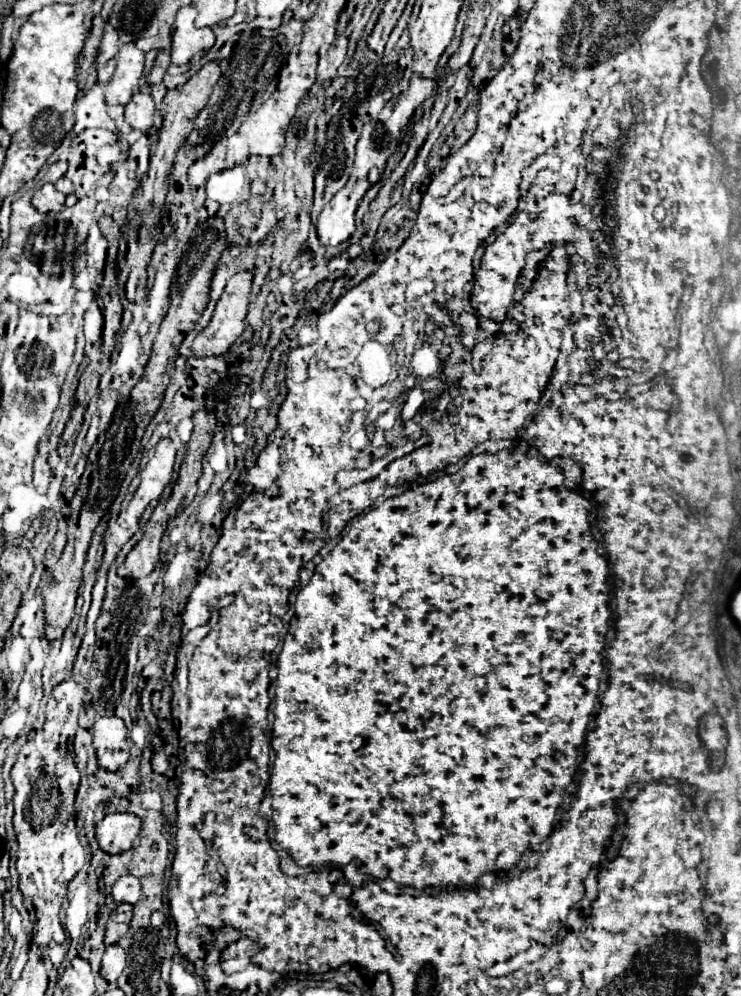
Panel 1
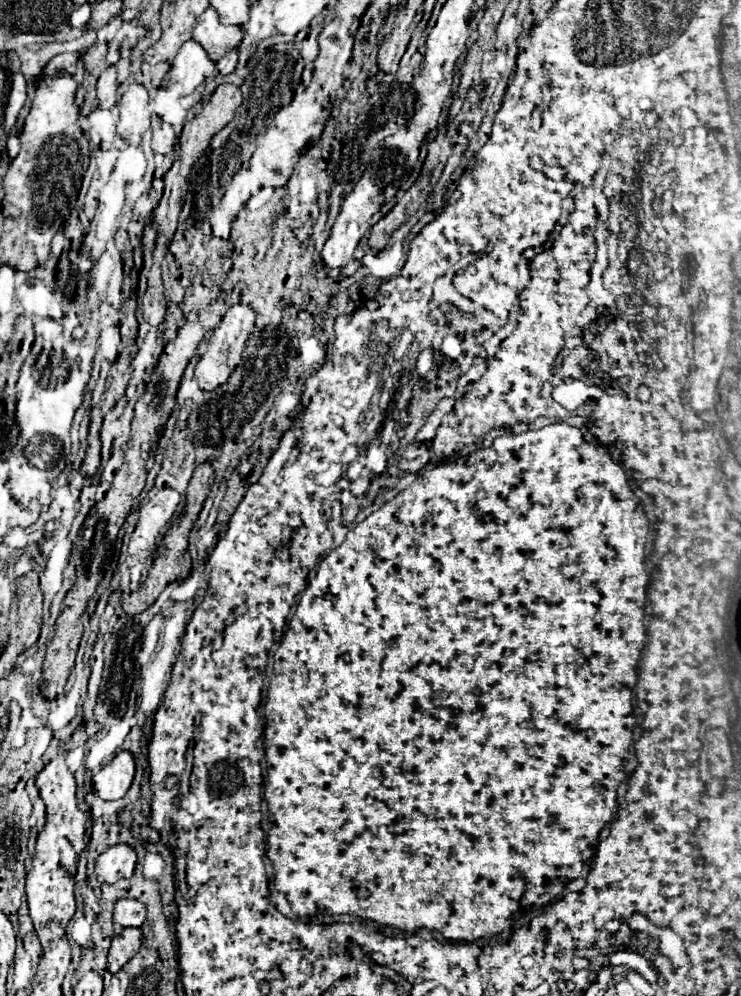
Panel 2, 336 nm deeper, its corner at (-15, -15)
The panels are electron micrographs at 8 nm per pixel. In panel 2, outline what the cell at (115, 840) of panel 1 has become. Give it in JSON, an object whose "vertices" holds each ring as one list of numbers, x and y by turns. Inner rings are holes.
{"vertices":[[115,844,99,854,95,872,97,878,105,884,115,884,121,878,131,878,135,870,137,854,129,844]]}

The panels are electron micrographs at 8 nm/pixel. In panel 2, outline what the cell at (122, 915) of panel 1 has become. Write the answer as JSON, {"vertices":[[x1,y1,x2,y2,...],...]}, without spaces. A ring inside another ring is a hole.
{"vertices":[[125,928,121,934,117,934,111,940,111,950,109,950,109,972,115,974,119,972,141,948,141,930,139,928]]}

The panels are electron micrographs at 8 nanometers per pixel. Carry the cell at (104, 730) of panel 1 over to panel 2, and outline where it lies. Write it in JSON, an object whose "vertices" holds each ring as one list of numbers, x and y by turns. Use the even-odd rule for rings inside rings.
{"vertices":[[121,750,93,778,95,794,103,800,119,800,127,794,135,774,135,758,129,750]]}

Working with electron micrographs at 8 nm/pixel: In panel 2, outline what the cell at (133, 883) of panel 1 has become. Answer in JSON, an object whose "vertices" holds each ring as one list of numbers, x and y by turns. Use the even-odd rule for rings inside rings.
{"vertices":[[123,898,115,904,113,910,113,920,115,924,127,928,127,926,141,926,147,918,147,908,143,902,135,898]]}

